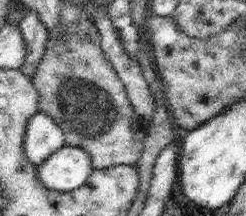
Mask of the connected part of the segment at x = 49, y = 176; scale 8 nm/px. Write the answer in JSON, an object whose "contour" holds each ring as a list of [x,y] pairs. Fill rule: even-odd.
{"contour":[[[66,143],[37,166],[37,181],[49,191],[67,193],[79,189],[93,170],[87,150]]]}

